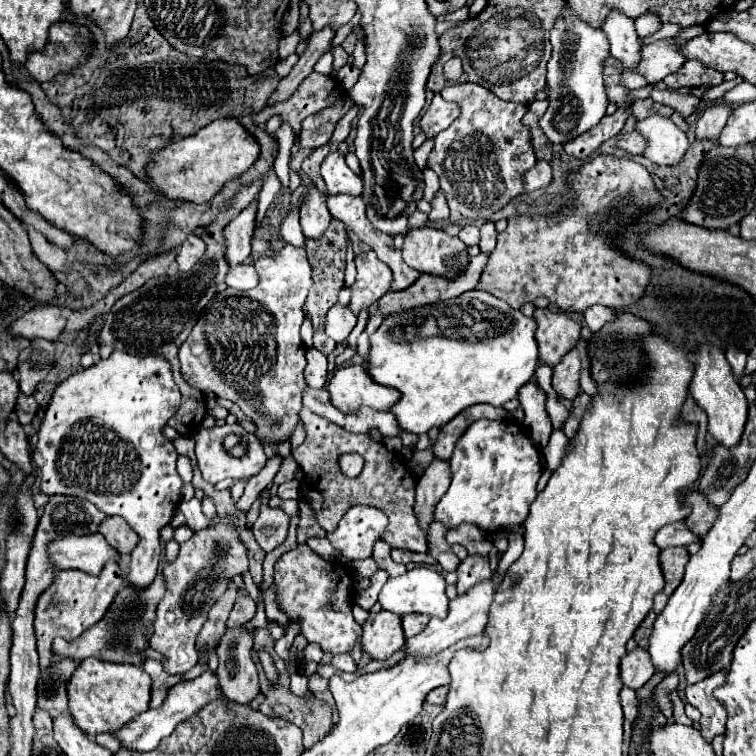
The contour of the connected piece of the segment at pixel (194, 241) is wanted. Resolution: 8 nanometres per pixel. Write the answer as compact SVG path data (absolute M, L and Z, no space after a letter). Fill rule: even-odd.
M190 234L186 238L186 242L180 246L178 256L176 256L176 262L178 262L180 270L188 272L190 268L194 268L200 262L200 258L202 258L204 252L206 252L204 240L200 236L196 236L196 234Z

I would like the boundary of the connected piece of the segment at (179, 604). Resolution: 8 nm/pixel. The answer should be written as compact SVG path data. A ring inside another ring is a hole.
M216 514L208 528L194 532L190 540L180 544L180 554L176 562L164 566L164 576L168 582L166 596L158 604L154 634L150 638L150 648L164 654L168 660L162 662L166 672L184 674L198 662L196 636L206 622L210 606L220 598L228 584L248 572L248 550L238 536L238 528L230 516Z

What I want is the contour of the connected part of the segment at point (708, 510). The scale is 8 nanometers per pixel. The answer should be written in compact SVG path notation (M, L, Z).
M692 490L688 494L688 504L692 506L692 514L686 518L688 528L698 536L706 536L706 532L718 520L720 508L714 508L714 504L710 504L704 494L698 494L698 490Z

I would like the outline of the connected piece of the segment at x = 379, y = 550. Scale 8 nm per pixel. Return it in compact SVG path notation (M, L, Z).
M378 540L374 544L374 550L372 550L372 558L374 562L378 564L378 568L386 570L390 576L400 576L406 572L406 566L404 564L396 564L392 558L390 558L390 546L382 540Z

